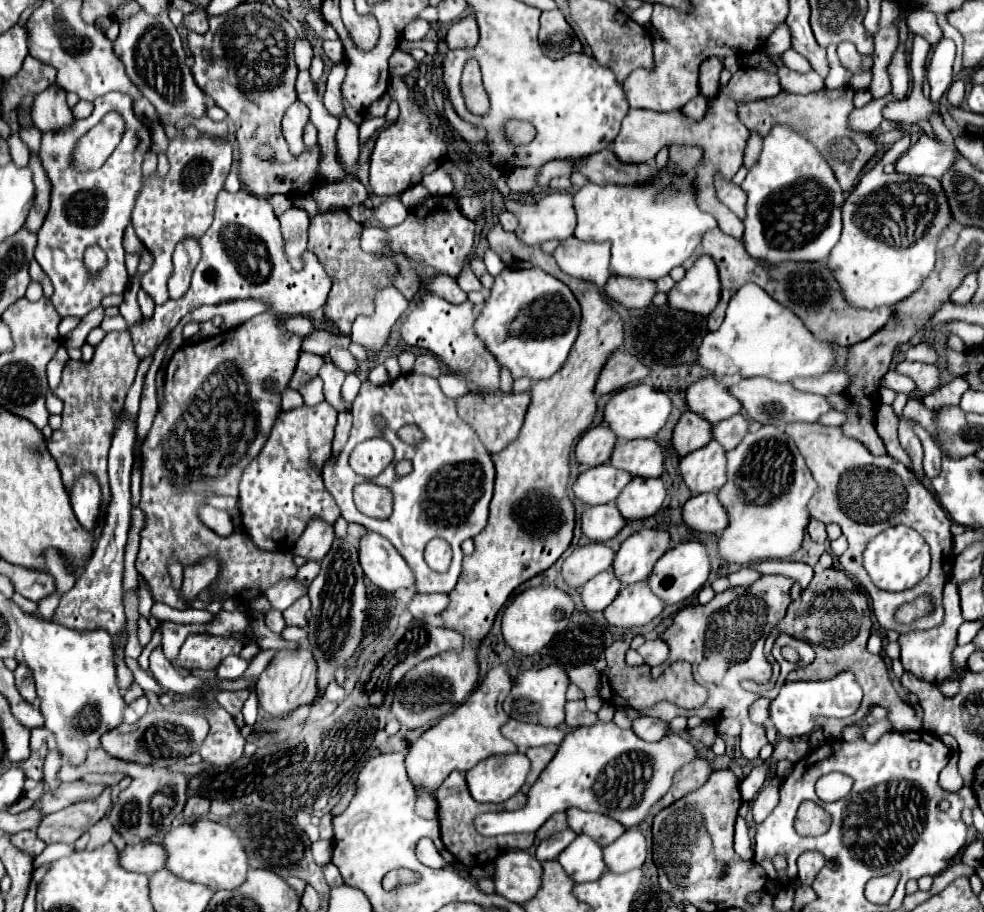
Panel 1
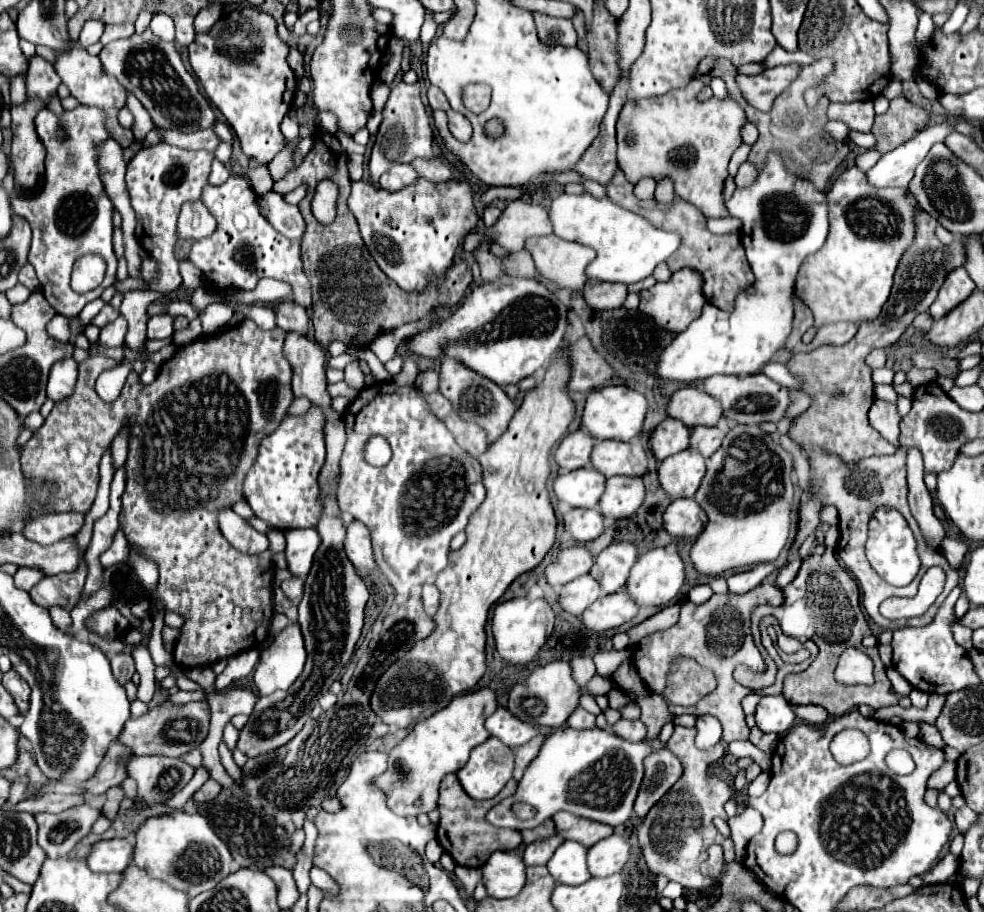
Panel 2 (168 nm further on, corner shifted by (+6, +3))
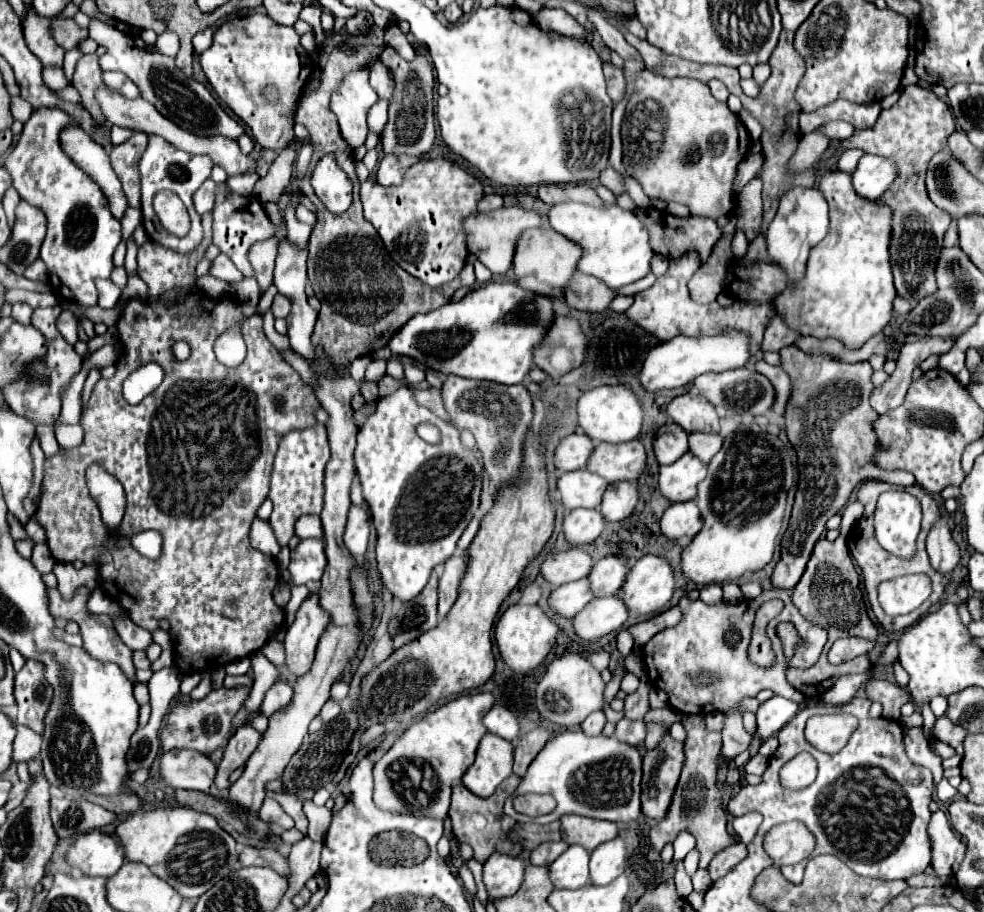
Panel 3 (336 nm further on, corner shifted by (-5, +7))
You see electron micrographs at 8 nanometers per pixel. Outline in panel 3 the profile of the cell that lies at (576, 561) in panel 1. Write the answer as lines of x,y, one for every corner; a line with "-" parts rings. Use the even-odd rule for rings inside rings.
571,548
559,554
549,554
541,566
541,574
553,586
561,586
589,576
591,568
593,568
591,556
581,548

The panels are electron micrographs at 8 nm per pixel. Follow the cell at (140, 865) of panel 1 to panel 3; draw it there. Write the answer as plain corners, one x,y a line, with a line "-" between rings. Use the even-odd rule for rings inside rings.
93,830
79,836
69,848
71,866
81,868
89,876
113,876
125,862
121,840
115,834

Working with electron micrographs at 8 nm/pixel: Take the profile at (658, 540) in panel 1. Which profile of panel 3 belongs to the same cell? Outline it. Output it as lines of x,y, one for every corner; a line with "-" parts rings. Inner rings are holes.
605,556
589,574
595,596
613,596
621,590
629,574
629,560
625,556

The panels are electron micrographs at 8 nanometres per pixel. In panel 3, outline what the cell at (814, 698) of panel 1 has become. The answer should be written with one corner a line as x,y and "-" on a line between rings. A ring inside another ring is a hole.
773,696
763,702
757,710
757,736
767,740
771,734
777,734
795,714
799,706
783,696

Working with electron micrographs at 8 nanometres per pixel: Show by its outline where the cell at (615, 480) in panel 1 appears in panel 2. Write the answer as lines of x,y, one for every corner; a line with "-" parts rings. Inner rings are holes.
578,468
556,476
554,494
572,508
596,508
604,492
606,478
592,468

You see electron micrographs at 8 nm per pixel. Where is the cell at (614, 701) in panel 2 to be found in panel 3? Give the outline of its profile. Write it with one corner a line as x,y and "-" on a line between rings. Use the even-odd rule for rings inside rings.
643,682
637,692
629,694
625,698
625,716
631,720
643,720
645,712
649,710
649,702
647,702
647,694
649,694
649,682

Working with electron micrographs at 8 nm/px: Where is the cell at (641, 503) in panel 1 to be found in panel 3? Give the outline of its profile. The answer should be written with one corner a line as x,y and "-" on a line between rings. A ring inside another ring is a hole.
619,480
607,488
605,498
601,502
601,514
611,522
625,520
627,516
633,514
637,502
639,502
637,482

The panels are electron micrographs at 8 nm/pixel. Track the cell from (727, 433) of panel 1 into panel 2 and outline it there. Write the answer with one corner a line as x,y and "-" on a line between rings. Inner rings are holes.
696,426
690,430
690,448
698,450
704,458
708,458
724,440
724,432
718,430
716,426
706,428
706,426

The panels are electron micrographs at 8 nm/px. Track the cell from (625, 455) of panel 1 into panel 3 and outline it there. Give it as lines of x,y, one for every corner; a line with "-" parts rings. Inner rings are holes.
635,438
623,444
601,442
595,446
587,470
603,476
609,482
617,480
637,480
645,470
647,454
643,444

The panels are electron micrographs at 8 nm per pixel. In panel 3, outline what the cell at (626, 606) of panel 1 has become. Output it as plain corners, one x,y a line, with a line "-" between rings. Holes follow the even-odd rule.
601,596
591,600
573,620
575,632
583,640
599,640
601,636
621,628
629,618
629,608
621,596

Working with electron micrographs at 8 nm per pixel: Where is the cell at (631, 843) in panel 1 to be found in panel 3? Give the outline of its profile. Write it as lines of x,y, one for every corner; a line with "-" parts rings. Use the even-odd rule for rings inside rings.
613,838
607,844
599,844
591,854
591,882
609,884
623,874
627,864
627,846
623,838

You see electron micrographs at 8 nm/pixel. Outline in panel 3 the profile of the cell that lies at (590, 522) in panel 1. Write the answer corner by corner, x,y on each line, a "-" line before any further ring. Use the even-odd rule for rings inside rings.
577,508
571,510
563,522
565,538
573,546
581,544
591,544
599,538
599,534
605,528
605,516
599,510
587,510
587,508

